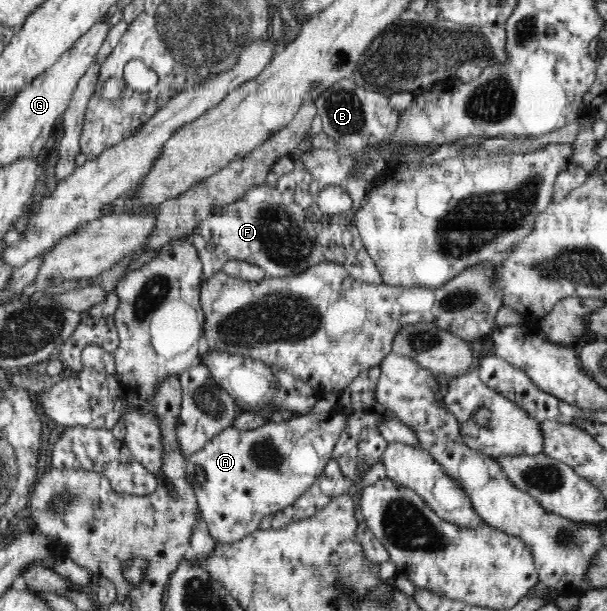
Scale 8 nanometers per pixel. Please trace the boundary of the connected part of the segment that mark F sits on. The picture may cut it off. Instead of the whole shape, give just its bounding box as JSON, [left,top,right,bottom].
[191,167,382,283]

